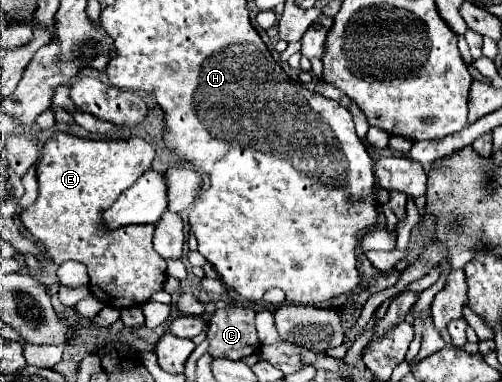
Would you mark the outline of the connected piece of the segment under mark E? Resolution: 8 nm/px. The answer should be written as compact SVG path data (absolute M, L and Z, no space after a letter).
M57 131L41 149L37 169L37 183L39 183L39 197L33 205L29 205L21 213L23 225L29 229L29 233L45 245L45 251L49 257L61 265L67 259L77 259L87 265L89 271L89 287L91 293L105 305L111 307L133 307L143 305L149 301L149 297L163 289L165 283L165 259L153 251L153 225L131 225L121 227L117 231L101 231L101 215L103 211L113 205L113 201L129 189L149 167L155 157L155 149L143 141L141 137L131 139L83 139L83 137L71 137L69 133Z

